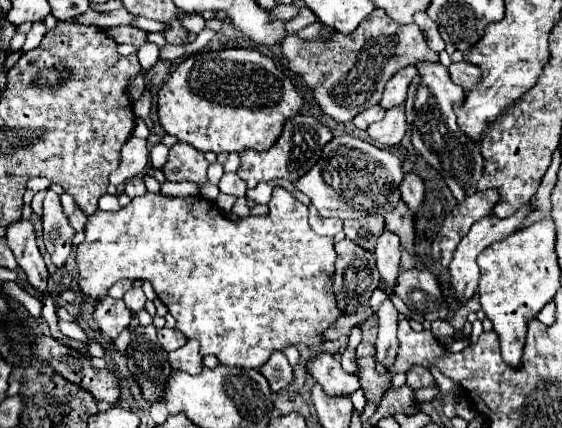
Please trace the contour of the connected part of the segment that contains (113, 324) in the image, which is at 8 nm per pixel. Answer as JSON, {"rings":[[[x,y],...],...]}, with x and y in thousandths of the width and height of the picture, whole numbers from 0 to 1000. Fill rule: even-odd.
{"rings":[[[187,692],[183,701],[176,701],[176,710],[165,724],[165,748],[176,762],[176,776],[194,785],[194,790],[208,790],[215,780],[215,771],[222,771],[233,752],[233,724],[222,715],[219,701]]]}

